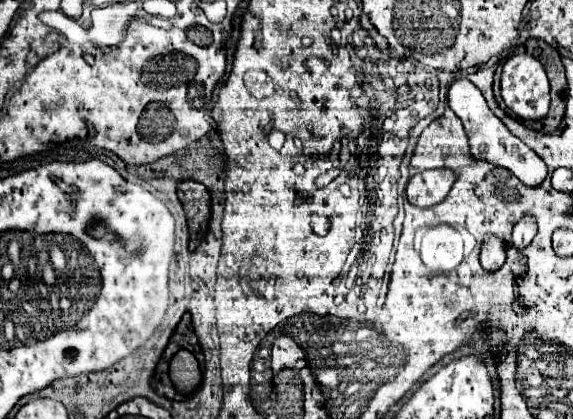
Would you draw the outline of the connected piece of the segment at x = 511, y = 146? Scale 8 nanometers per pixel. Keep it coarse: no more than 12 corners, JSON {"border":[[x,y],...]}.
{"border":[[471,80],[451,84],[471,154],[511,170],[527,186],[545,162],[507,130]]}

